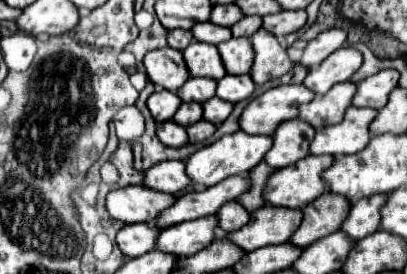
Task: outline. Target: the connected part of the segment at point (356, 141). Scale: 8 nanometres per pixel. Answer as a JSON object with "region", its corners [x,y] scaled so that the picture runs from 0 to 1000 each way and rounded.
{"region":[[[860,387],[860,401],[845,416],[845,438],[816,460],[801,460],[776,482],[776,504],[762,526],[767,562],[870,562],[904,533],[909,518],[909,445],[929,401],[919,394],[875,394]]]}

